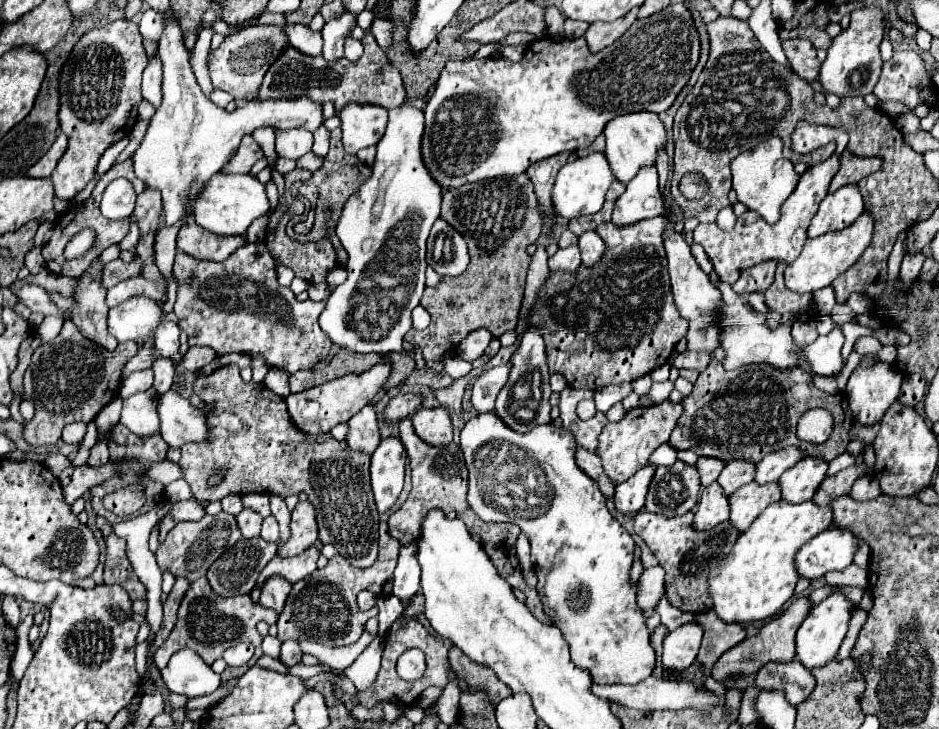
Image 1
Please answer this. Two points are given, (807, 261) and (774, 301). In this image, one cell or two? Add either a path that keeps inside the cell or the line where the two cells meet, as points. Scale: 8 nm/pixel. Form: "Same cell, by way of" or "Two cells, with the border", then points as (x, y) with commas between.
Two cells, with the border (787, 265), (783, 273), (783, 283), (786, 285), (786, 288), (803, 295), (813, 293)

